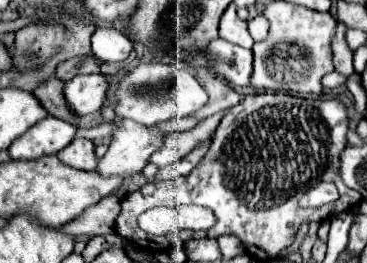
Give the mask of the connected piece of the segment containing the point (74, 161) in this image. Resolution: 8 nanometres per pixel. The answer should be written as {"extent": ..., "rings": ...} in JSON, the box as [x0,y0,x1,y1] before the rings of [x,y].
{"extent":[56,138,98,170],"rings":[[[88,138],[72,140],[70,146],[60,150],[56,156],[60,162],[78,170],[96,170],[96,164],[98,164],[98,158],[94,154],[94,144]]]}

